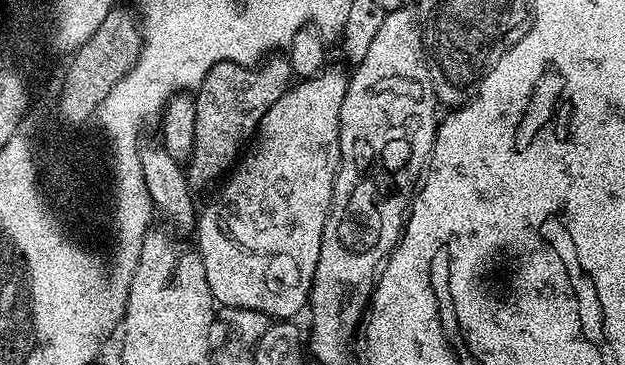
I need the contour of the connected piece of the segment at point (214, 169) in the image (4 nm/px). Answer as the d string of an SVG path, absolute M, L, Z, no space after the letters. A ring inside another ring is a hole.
M267 55L262 61L248 66L222 61L208 71L193 93L197 135L193 135L191 158L185 162L187 184L192 190L214 186L236 164L241 150L254 138L265 111L277 103L292 84L291 62L283 55Z

